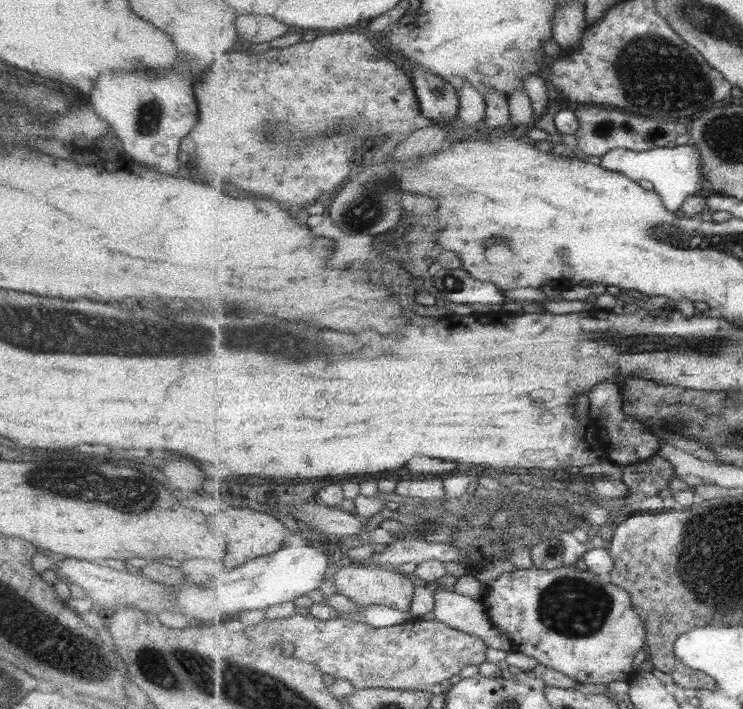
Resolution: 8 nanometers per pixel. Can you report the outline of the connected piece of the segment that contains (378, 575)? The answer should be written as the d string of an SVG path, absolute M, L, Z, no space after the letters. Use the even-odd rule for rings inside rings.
M344 562L334 568L331 577L338 593L348 596L359 606L373 606L377 604L390 606L403 612L412 610L412 602L417 586L411 582L409 576L397 573L397 571L392 570L390 567L375 566L368 562L362 567L355 566Z

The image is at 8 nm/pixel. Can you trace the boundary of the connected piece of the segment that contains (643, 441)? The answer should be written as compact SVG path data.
M603 382L601 386L595 386L591 392L593 400L593 412L591 418L595 420L595 426L599 428L599 438L607 442L609 446L609 460L624 467L629 464L649 460L659 452L659 446L663 441L652 434L649 426L639 419L631 418L623 412L623 396L619 392L617 384Z

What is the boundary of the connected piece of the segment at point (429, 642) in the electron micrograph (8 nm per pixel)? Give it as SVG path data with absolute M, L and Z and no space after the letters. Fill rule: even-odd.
M311 613L306 615L294 614L287 618L266 619L263 622L255 621L253 624L261 624L261 628L247 628L247 636L259 647L280 645L283 641L290 642L294 646L293 655L309 664L316 664L321 672L332 674L335 679L349 680L354 689L395 689L425 691L433 684L441 684L449 680L455 674L467 666L479 666L486 661L488 646L484 639L472 634L455 630L437 619L414 619L405 624L375 628L367 622L360 623L357 618L341 615L333 620L321 620Z

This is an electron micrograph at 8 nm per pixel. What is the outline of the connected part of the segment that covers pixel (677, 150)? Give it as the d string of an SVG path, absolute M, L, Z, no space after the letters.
M692 142L691 144L675 146L675 148L659 147L643 152L614 148L601 157L600 165L607 170L629 176L635 182L651 180L655 184L655 192L661 194L661 200L673 212L682 210L682 206L689 199L689 196L695 196L699 190L707 187L704 160L701 151Z

